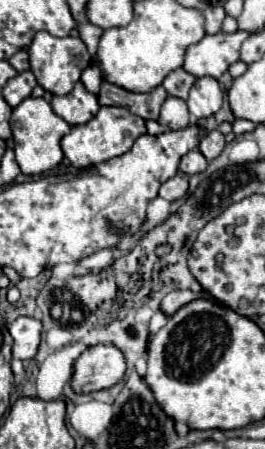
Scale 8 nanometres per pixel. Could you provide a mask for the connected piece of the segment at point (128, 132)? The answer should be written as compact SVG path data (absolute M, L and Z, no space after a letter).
M102 106L98 110L98 114L84 126L74 126L70 130L70 134L66 134L62 138L62 152L64 156L70 160L70 164L74 168L86 168L92 164L100 164L106 162L110 158L122 156L126 154L132 144L136 142L136 138L140 138L142 134L146 134L146 124L140 116L132 114L126 108L116 108L116 106Z

